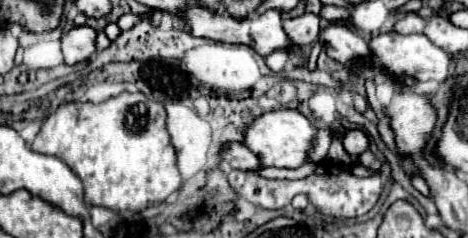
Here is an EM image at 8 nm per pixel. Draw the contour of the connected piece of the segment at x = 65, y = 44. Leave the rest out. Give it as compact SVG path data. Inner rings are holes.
M87 25L73 27L61 37L63 61L67 65L75 65L79 61L87 61L95 51L95 31Z

